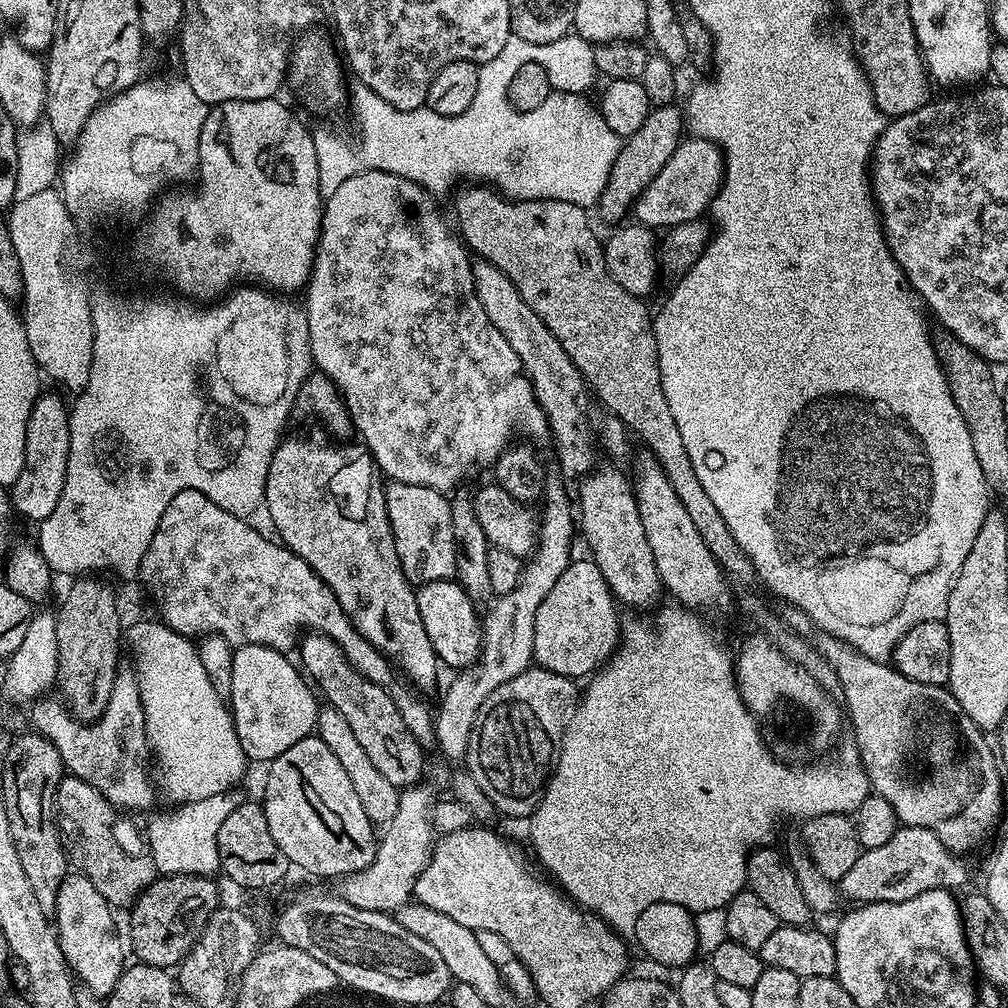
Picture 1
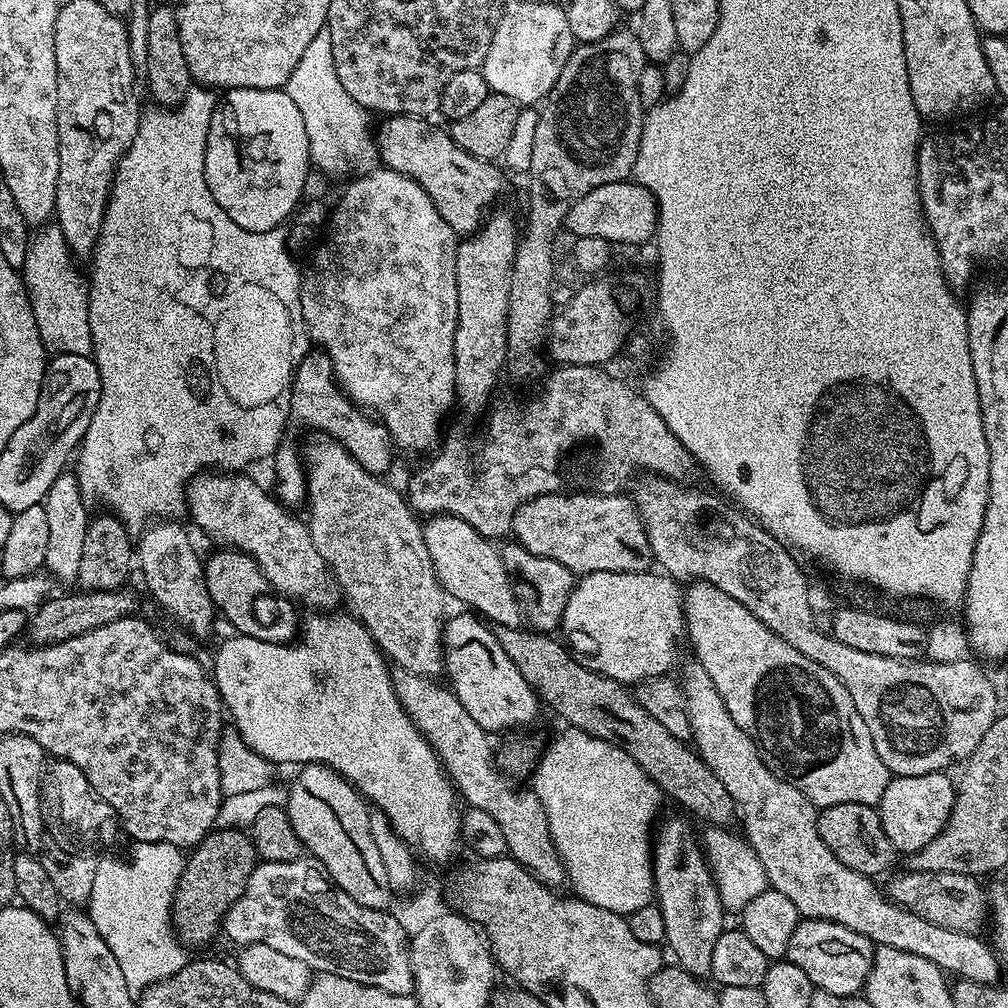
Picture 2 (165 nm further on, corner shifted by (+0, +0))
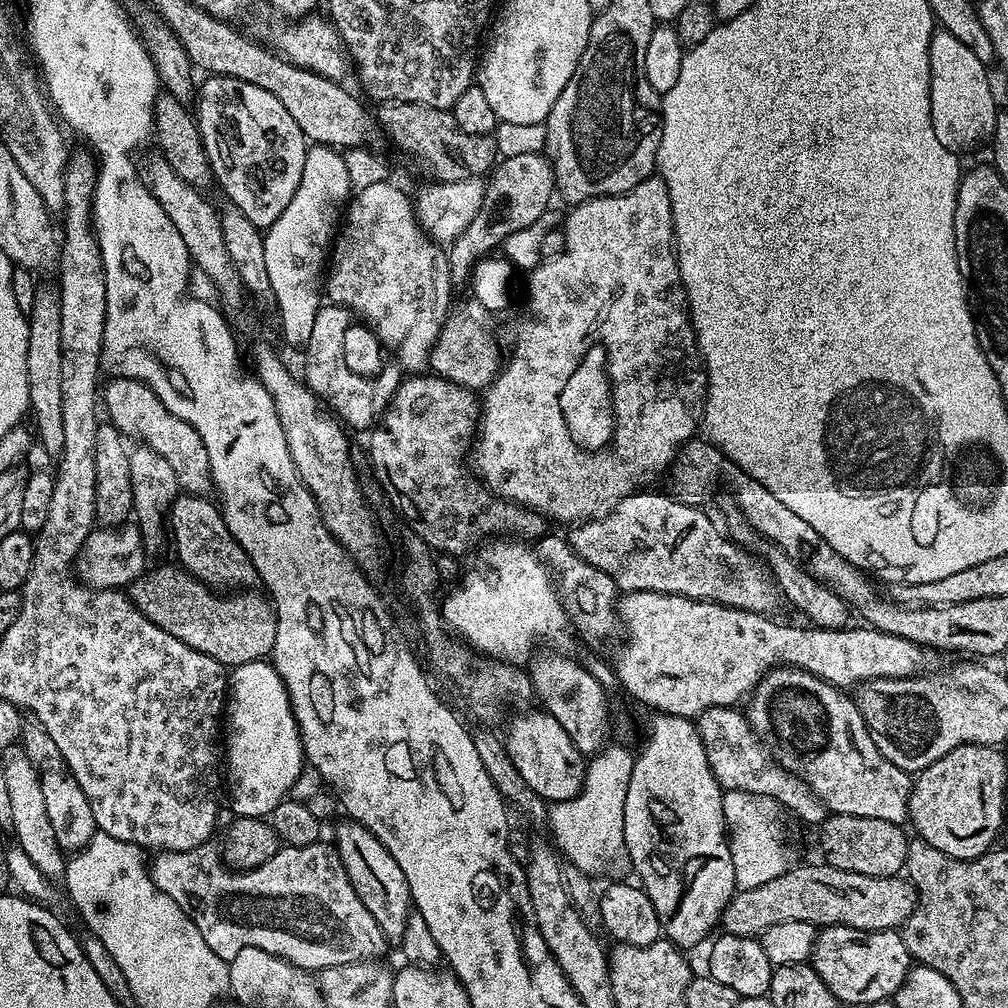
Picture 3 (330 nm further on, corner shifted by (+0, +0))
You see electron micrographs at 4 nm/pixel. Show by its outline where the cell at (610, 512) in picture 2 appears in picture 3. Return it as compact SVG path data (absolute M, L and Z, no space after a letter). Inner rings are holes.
M637 490L633 492L632 495L627 496L613 512L605 516L599 516L597 520L581 523L579 527L575 529L577 532L574 533L573 536L570 536L570 543L572 547L576 549L576 553L580 555L587 564L593 564L598 570L610 574L614 578L616 587L621 593L665 592L666 594L674 594L675 596L685 596L691 600L711 600L727 608L741 608L747 612L763 612L765 614L772 614L772 611L774 611L779 604L782 604L780 588L776 584L775 578L772 577L772 571L769 570L763 559L749 554L743 547L740 547L731 539L726 538L725 533L721 531L721 529L720 533L718 529L712 528L711 518L700 509L700 506L696 504L686 504L683 500L677 500L668 494L659 496L656 492L648 491L652 490Z

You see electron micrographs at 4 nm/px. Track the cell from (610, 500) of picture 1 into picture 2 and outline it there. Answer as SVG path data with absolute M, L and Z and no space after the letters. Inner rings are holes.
M695 658L689 660L678 680L684 689L684 709L690 718L691 743L694 745L696 755L703 758L706 766L714 770L714 774L718 774L718 782L722 782L730 798L734 798L739 823L741 825L744 823L743 835L753 848L754 854L761 860L761 865L765 867L765 876L770 887L778 890L778 894L786 894L786 898L794 902L803 919L829 920L841 924L862 934L867 940L871 940L873 945L902 950L906 954L918 954L920 958L926 958L937 964L945 973L953 972L953 977L969 980L975 984L999 985L1001 957L987 939L979 940L981 937L971 932L955 932L946 930L946 926L934 926L934 922L926 922L926 918L905 908L899 908L881 889L881 893L876 889L877 881L873 877L858 874L858 870L850 870L850 866L834 858L830 846L826 846L826 842L822 842L822 834L818 834L816 805L811 804L806 794L802 794L802 790L790 786L790 782L778 778L778 774L769 770L766 762L762 762L758 746L754 746L750 734L746 734L742 726L738 726L734 718L730 718L730 710L726 710L722 694L714 690L710 674L706 674L699 660Z

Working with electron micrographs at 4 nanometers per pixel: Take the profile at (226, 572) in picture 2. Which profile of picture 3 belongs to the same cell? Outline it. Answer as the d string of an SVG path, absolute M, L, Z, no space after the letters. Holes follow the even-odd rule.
M191 494L177 495L172 502L172 507L168 509L167 527L170 529L170 542L176 546L176 556L179 567L191 576L197 576L203 584L217 590L252 590L257 587L258 577L254 570L254 562L242 550L242 546L230 534L230 530L224 521L224 514L215 503L212 504L204 496L194 496Z

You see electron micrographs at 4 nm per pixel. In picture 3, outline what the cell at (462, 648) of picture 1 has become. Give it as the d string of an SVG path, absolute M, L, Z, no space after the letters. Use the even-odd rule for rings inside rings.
M543 710L516 717L504 736L506 750L526 784L543 800L556 803L580 795L584 789L586 757L570 742L570 734L558 726L557 719Z

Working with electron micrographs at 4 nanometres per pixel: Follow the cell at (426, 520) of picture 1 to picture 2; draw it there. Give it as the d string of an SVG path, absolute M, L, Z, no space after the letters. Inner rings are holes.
M433 515L423 521L423 530L426 547L429 550L430 561L436 571L436 576L449 597L461 600L461 605L467 606L473 613L479 614L485 621L493 625L501 624L508 627L521 627L522 613L520 601L516 599L516 589L512 583L506 566L500 557L500 548L489 537L484 536L470 522L466 522L457 516Z

